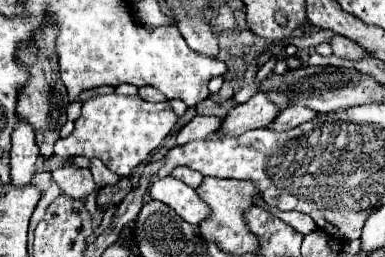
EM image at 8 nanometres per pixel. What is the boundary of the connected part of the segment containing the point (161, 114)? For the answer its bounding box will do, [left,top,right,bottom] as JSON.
[56,94,176,176]

